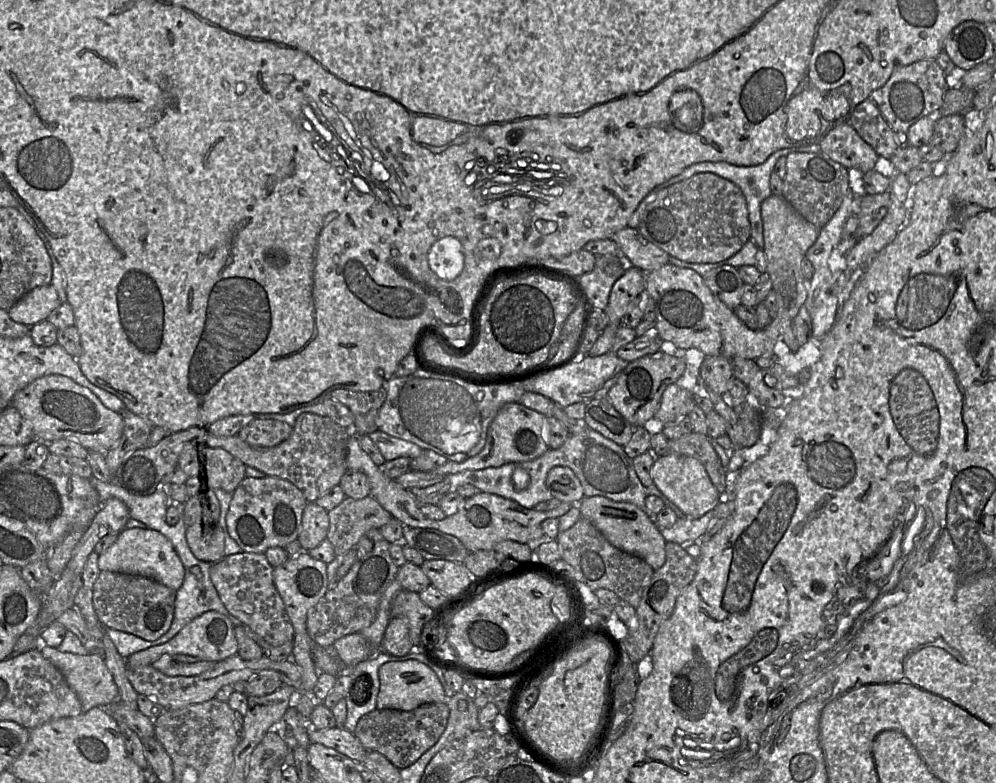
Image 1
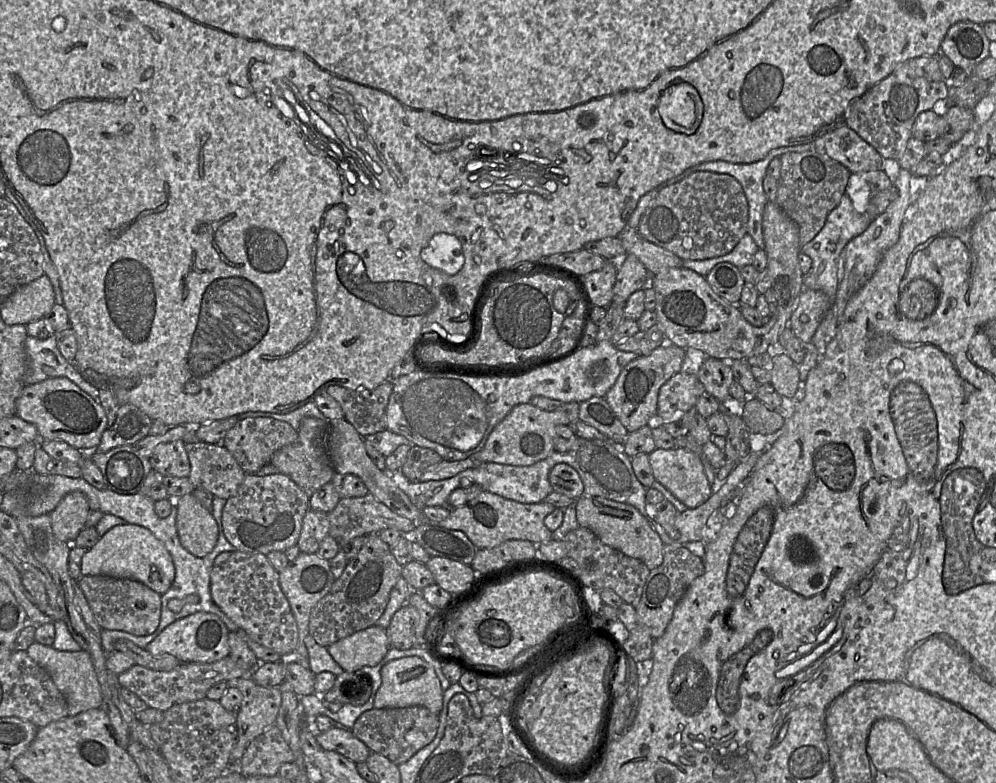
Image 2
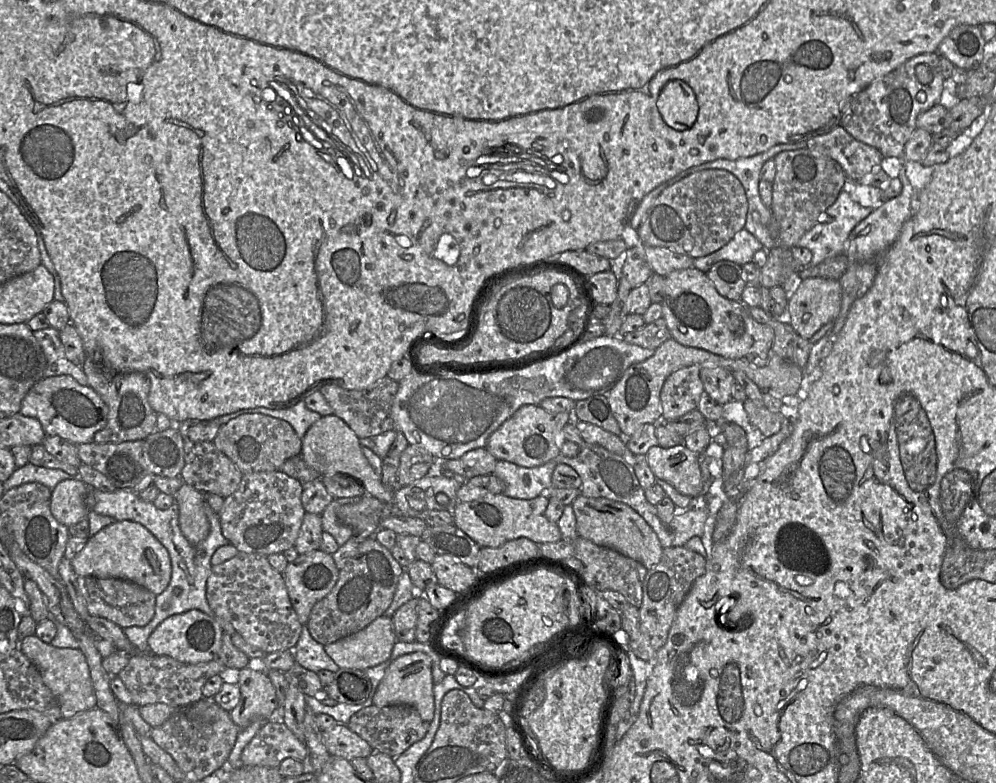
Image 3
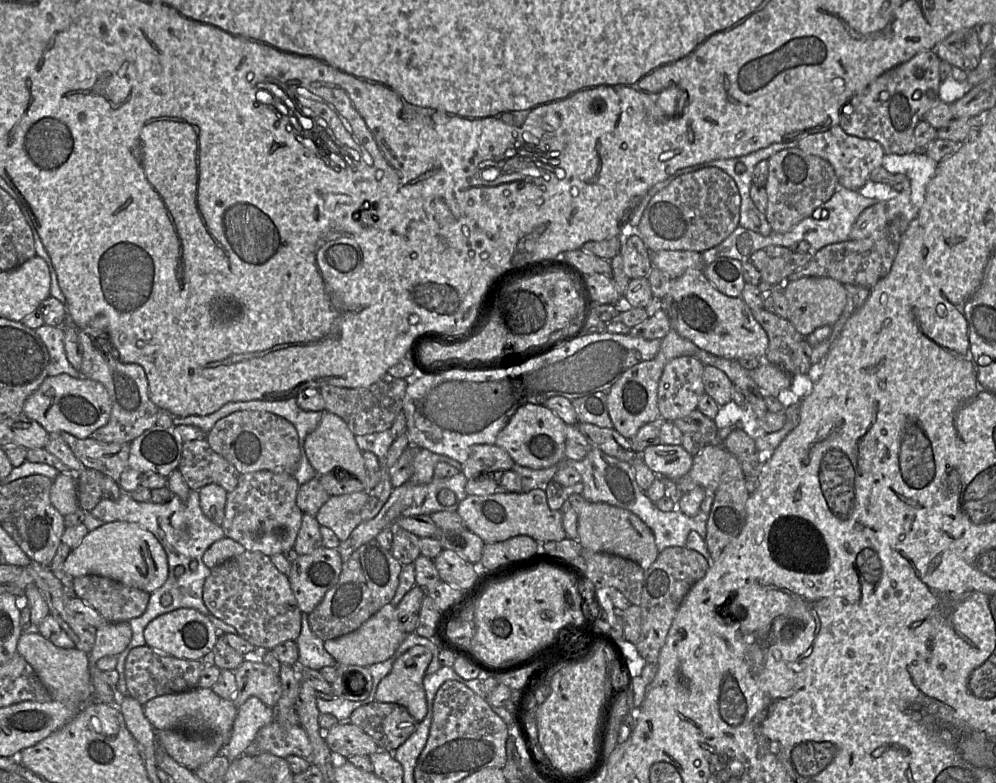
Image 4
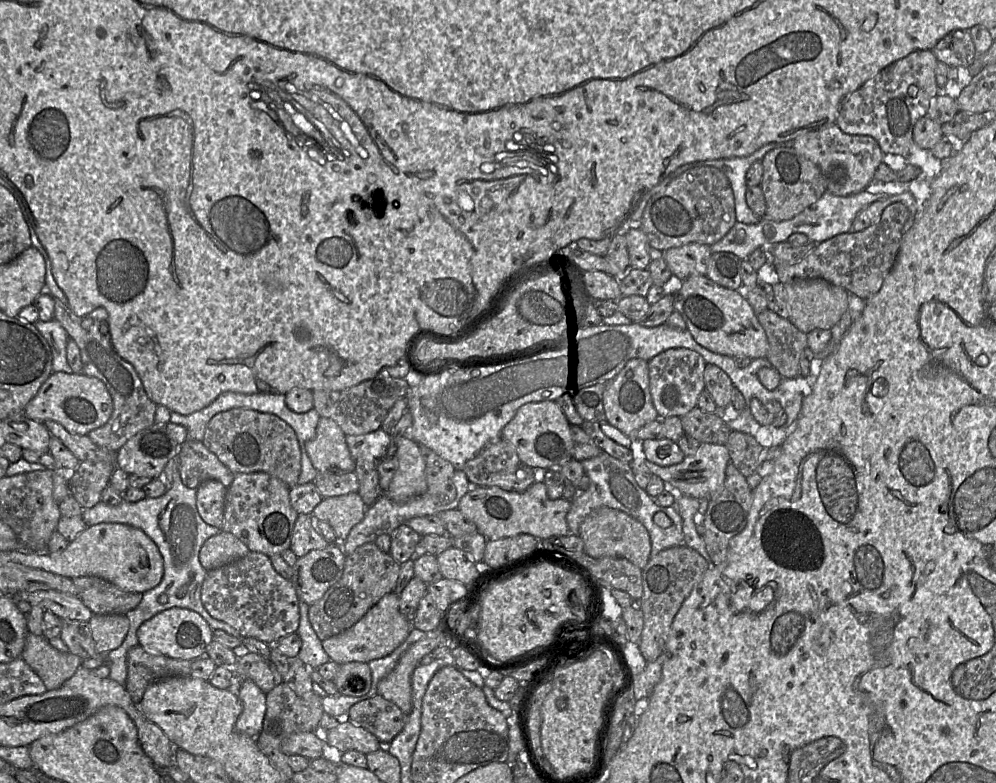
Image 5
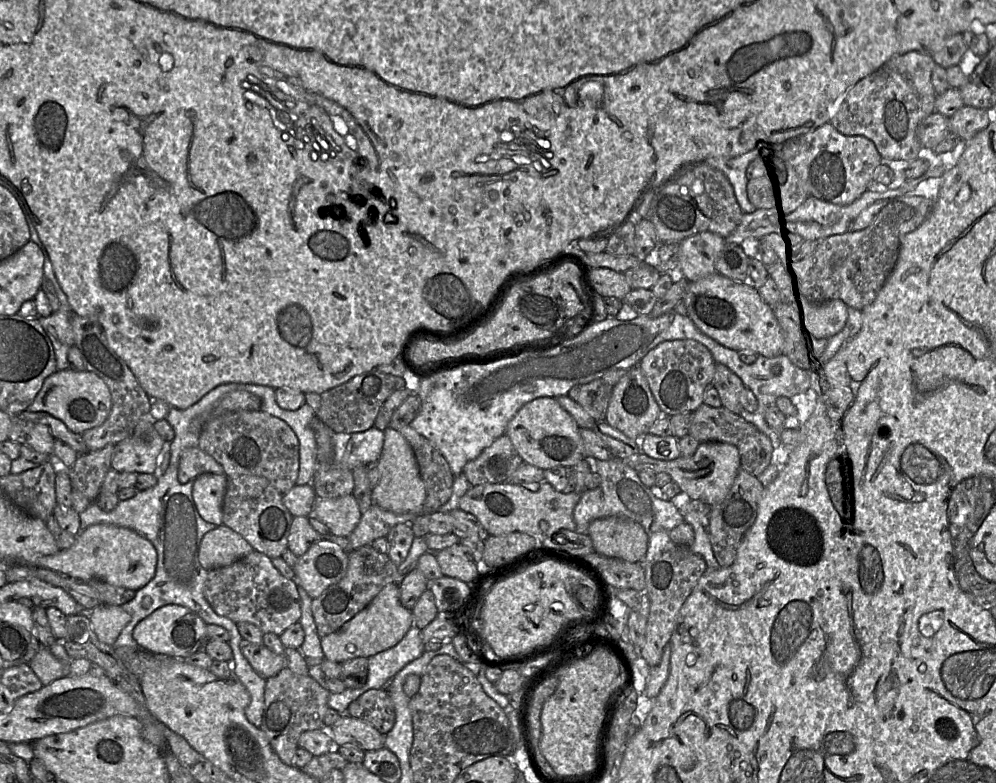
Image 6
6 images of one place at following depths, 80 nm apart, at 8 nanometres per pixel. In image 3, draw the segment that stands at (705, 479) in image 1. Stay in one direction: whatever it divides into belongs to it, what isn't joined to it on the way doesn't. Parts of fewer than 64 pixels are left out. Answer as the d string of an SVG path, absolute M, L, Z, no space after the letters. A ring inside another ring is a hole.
M684 444L672 448L653 446L646 457L655 477L668 482L681 494L695 498L703 492L700 455Z

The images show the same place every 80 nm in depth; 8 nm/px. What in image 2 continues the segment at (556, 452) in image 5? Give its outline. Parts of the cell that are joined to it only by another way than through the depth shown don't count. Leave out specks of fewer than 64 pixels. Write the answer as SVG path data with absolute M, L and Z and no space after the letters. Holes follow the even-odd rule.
M524 403L515 406L491 431L482 450L470 456L480 464L498 463L530 466L554 451L554 432L558 425L569 425L579 419L579 403L564 403L558 410L548 412Z

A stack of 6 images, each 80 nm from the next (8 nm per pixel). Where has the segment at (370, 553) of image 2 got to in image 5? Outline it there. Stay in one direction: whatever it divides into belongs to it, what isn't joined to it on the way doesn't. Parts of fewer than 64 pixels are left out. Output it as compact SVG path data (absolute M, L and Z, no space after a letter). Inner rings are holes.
M374 542L366 543L346 555L340 579L325 592L321 599L309 607L308 618L317 637L323 641L356 624L384 595L394 591L400 567L401 565L389 553L381 551Z

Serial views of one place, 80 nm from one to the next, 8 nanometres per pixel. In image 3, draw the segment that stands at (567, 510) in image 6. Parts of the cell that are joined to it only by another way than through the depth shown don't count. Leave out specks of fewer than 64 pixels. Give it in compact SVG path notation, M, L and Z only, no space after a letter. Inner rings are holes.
M503 493L486 494L476 500L458 502L452 512L453 524L474 540L480 548L499 547L521 537L537 544L557 542L564 538L557 523L549 521L545 516L548 503L549 496L546 493L532 499L512 498Z

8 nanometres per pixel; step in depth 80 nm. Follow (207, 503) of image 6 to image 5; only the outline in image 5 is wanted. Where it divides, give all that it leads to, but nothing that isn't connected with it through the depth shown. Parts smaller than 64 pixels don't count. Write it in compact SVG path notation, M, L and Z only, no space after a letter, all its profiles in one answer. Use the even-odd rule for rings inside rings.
M206 480L196 488L196 506L202 520L221 530L227 488L218 480Z

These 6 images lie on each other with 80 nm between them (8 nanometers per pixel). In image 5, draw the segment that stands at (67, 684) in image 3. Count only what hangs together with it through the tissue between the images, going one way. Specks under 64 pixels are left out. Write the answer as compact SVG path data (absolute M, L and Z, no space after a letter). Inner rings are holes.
M28 633L21 658L43 681L47 690L54 690L71 678L82 664L82 658L54 648L43 635Z

